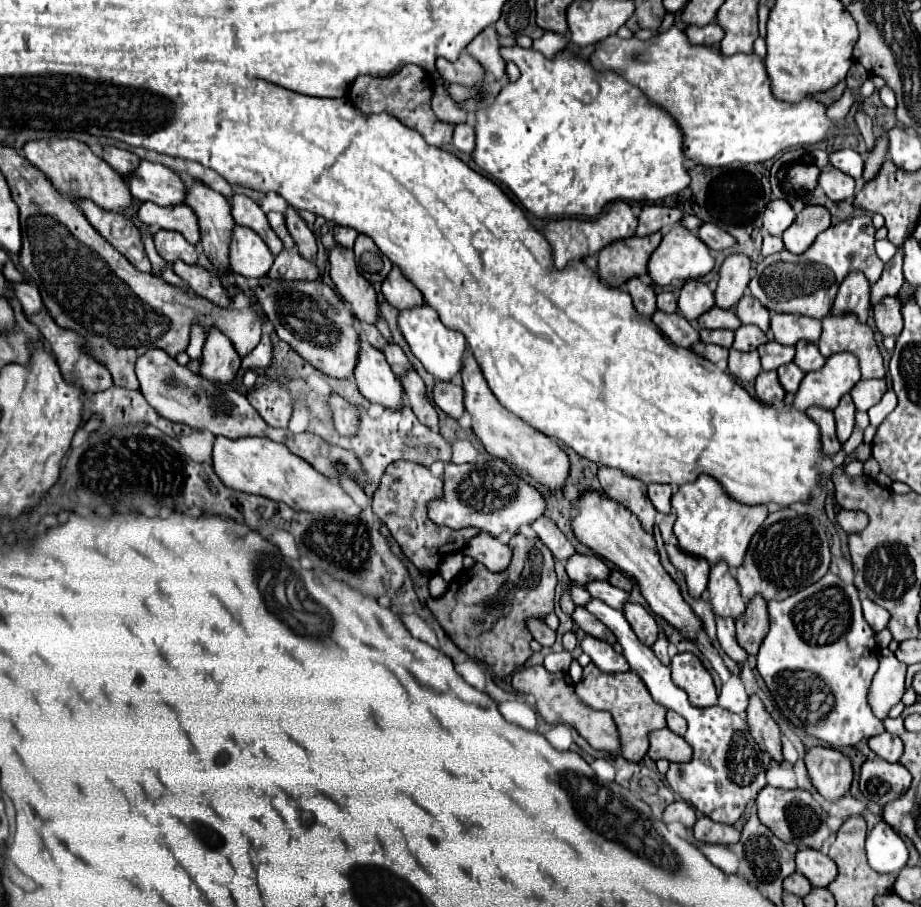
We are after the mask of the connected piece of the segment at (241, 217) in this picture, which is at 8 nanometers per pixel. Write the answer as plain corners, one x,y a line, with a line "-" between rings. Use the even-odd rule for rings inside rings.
235,195
235,197
231,199
231,207
233,207
231,213
233,213
233,219
235,219
237,225
249,227
249,229
253,229
259,237
263,237
263,241
267,243
267,247
271,249
273,255
279,255
279,253
283,251
281,239
273,233
269,221
267,221
267,217
265,217
265,213
261,211
261,207
259,207
253,199
249,199
249,197
245,197
245,195

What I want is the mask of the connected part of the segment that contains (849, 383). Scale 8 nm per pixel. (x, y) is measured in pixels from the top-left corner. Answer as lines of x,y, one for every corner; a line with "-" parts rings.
851,353
831,355
823,369
811,371
803,377
793,407
807,411
815,405
833,411
839,405
839,399
849,393
859,379
859,361

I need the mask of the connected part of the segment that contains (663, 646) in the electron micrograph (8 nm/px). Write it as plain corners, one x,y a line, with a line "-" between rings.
659,631
659,637
657,637
657,641
653,643
653,653
659,657
659,661
663,663
663,665
669,665
671,663
671,657
667,655
667,645
669,645
669,641
667,641
667,637
665,637
665,633
663,631

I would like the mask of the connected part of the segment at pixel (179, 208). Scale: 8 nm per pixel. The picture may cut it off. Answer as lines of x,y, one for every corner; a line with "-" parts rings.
143,203
139,209
139,219
155,229
173,229
183,233
183,237
197,245
201,241
197,215
189,205
175,205
175,207
159,207
153,203

